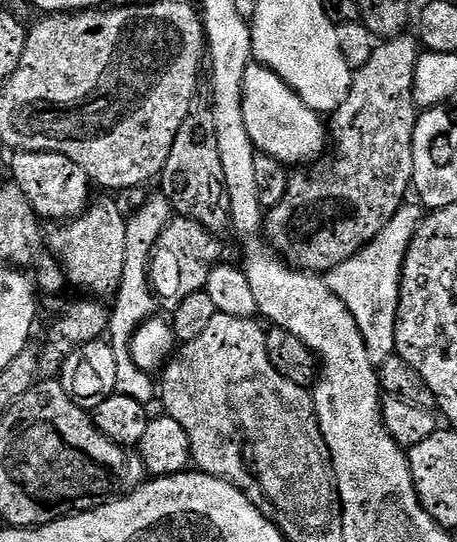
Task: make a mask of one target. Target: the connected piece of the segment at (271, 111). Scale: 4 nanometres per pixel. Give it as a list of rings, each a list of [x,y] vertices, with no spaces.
[[[253,67],[250,68],[249,74],[243,75],[243,103],[241,106],[243,107],[243,123],[247,125],[247,135],[251,135],[254,150],[260,151],[264,156],[274,157],[276,161],[292,167],[292,165],[299,164],[300,161],[310,160],[309,162],[312,162],[324,154],[321,152],[325,149],[326,122],[324,125],[321,122],[324,120],[319,114],[311,111],[307,103],[303,103],[303,99],[299,99],[299,95],[295,95],[295,91],[291,91],[291,87],[287,87],[287,83],[283,83],[283,79],[279,79],[279,75],[275,75],[270,69]]]

